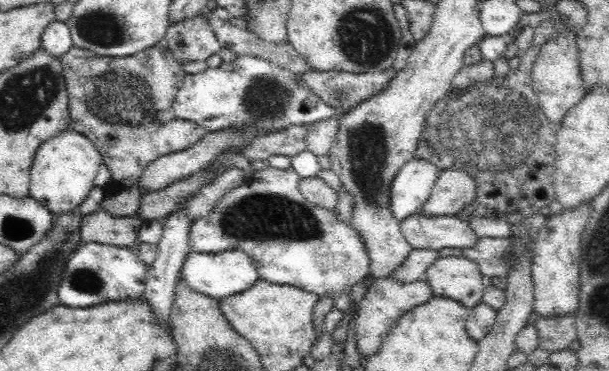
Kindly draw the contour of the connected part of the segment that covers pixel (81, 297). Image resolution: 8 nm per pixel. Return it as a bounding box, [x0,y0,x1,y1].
[57,242,149,308]

